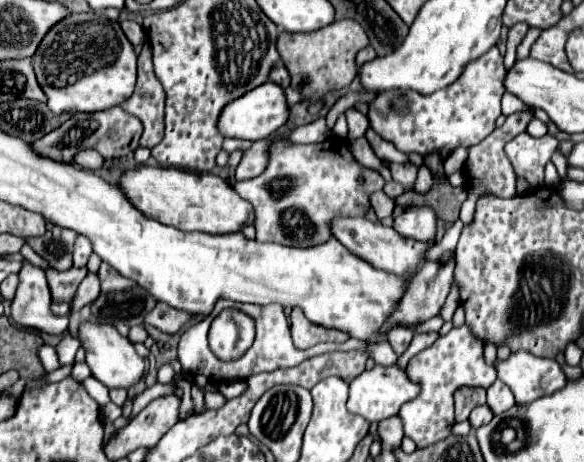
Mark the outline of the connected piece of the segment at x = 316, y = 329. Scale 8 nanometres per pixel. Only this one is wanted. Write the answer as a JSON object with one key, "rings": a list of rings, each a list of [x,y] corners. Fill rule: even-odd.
{"rings":[[[293,308],[289,322],[291,322],[291,338],[297,350],[307,350],[319,342],[345,342],[349,338],[343,332],[325,330],[321,326],[311,324],[309,320],[305,320],[305,314],[301,312],[301,308]]]}

